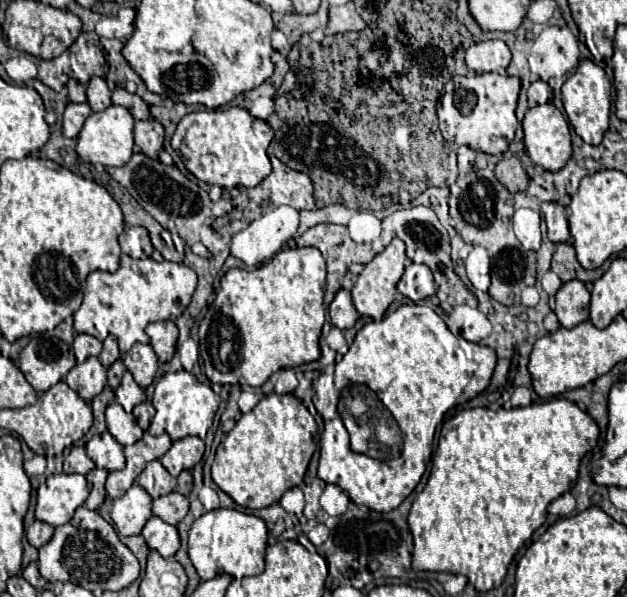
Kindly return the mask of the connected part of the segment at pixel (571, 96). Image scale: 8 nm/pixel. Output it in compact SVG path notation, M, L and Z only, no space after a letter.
M583 59L575 73L563 83L561 87L563 95L563 107L567 111L569 123L575 127L575 133L591 145L599 145L603 139L603 133L609 127L609 107L611 107L611 81L605 75L605 71L595 65L591 59Z

